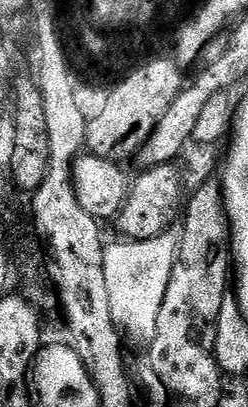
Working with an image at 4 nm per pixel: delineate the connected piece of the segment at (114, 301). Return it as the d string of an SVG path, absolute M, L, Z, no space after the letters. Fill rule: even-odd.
M164 234L148 240L128 240L118 243L108 243L103 249L109 310L113 310L115 327L125 337L128 345L147 346L157 334L157 317L161 315L161 302L165 302L169 274L173 274L177 240L174 235Z

